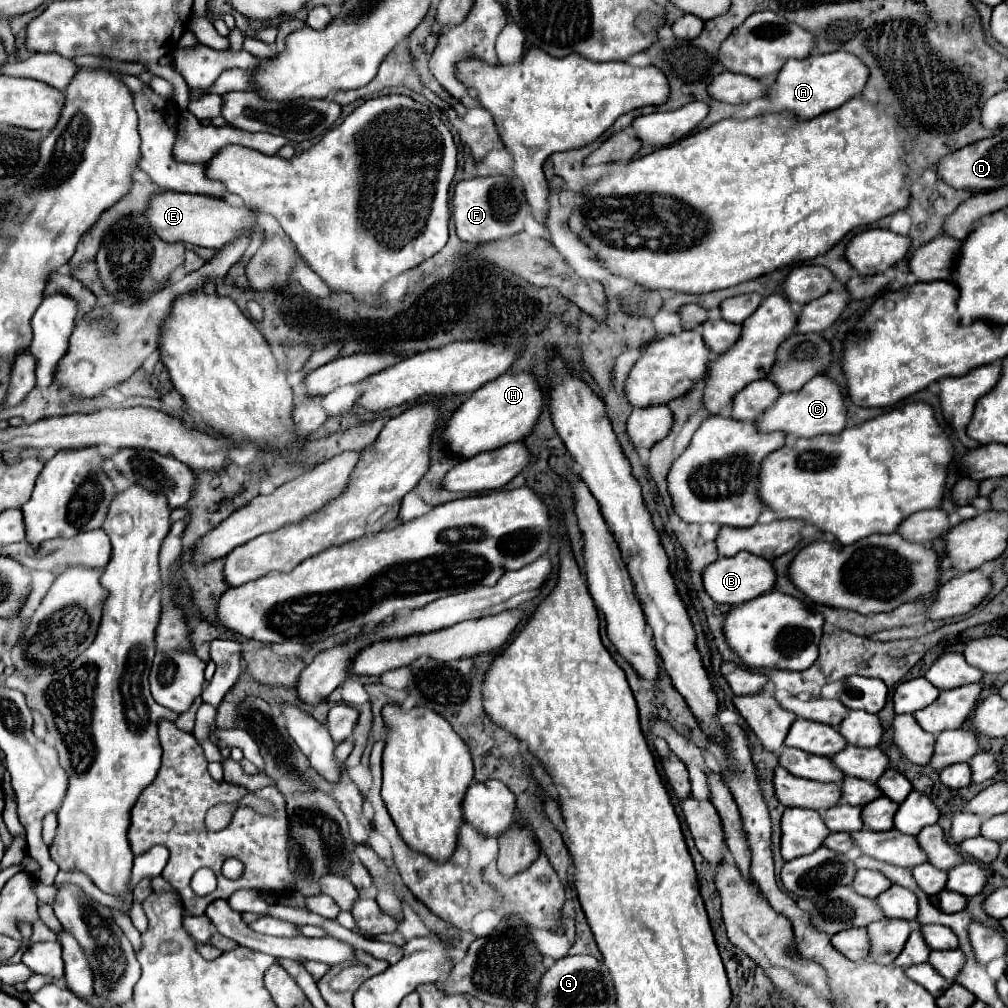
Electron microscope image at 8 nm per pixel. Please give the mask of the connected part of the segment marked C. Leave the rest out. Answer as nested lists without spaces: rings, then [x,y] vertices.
[[[821,374],[807,382],[801,390],[793,394],[781,394],[777,402],[771,408],[767,408],[761,414],[761,418],[757,418],[757,424],[761,432],[783,430],[795,438],[813,438],[819,434],[837,434],[845,430],[849,424],[849,414],[839,384],[833,378]]]

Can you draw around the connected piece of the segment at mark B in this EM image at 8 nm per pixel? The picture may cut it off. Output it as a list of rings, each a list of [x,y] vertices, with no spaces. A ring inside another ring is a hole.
[[[741,552],[733,558],[719,558],[717,562],[713,562],[705,572],[703,572],[703,586],[707,590],[707,594],[719,602],[719,604],[743,604],[747,600],[753,600],[769,590],[773,590],[777,582],[773,564],[765,558],[757,558],[755,554],[749,552]]]

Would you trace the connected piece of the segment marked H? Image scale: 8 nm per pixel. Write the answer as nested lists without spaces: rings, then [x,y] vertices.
[[[501,374],[493,382],[487,382],[479,390],[475,390],[461,406],[453,412],[451,420],[445,424],[445,442],[451,452],[461,458],[471,458],[479,452],[501,448],[509,442],[525,440],[543,410],[543,390],[535,378],[535,374]]]

